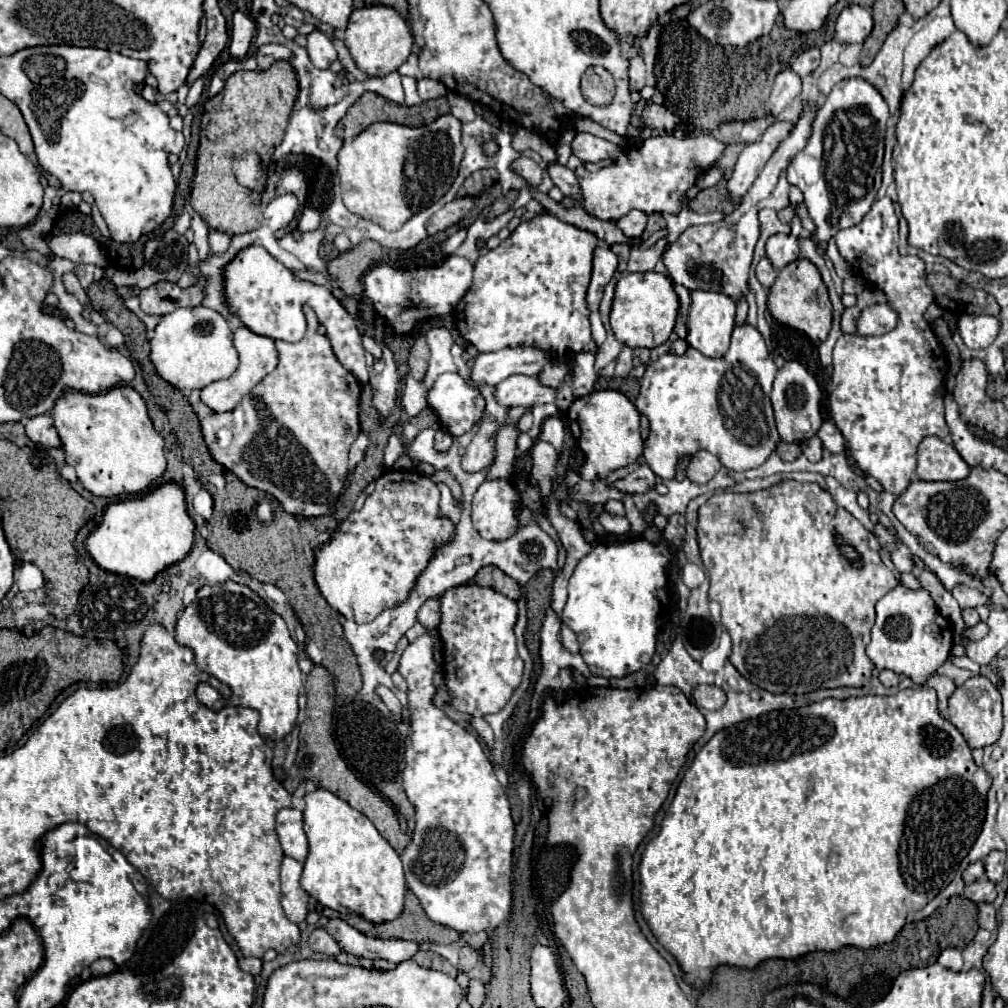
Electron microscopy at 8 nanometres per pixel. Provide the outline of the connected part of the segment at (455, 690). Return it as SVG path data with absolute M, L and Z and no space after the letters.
M474 582L460 584L446 590L440 596L442 620L438 634L444 642L444 680L448 694L452 696L450 706L458 712L472 716L472 728L486 742L488 748L494 748L494 732L486 724L488 714L500 712L514 690L522 682L524 662L518 662L514 624L518 616L516 602L498 594L490 588L480 588Z

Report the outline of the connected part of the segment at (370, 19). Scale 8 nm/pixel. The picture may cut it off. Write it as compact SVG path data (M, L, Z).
M368 6L352 12L348 28L344 32L344 44L350 50L356 66L370 76L386 76L398 70L400 64L412 54L412 32L406 20L390 6Z

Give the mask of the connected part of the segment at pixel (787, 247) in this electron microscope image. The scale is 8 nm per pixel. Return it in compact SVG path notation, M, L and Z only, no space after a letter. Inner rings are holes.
M776 234L766 244L766 256L776 270L782 270L784 266L800 258L800 244L788 234Z

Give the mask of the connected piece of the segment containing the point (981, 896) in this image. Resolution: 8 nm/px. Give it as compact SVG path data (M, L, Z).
M980 878L980 880L966 886L964 896L972 902L994 902L996 886L988 878Z

